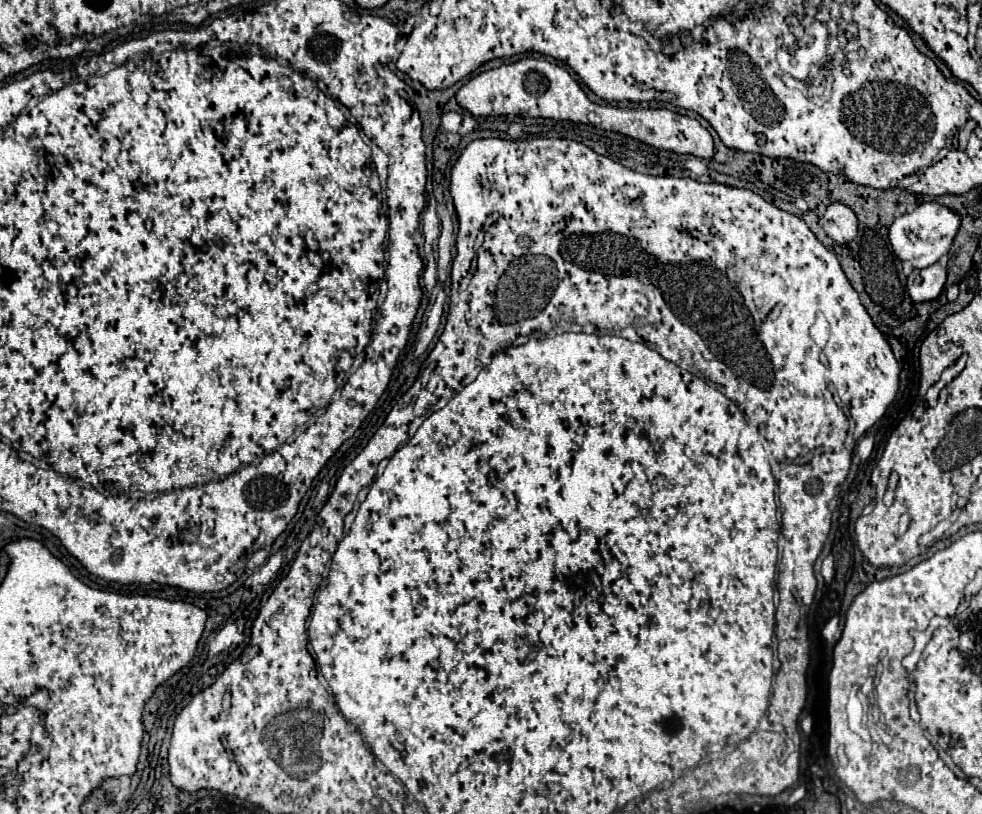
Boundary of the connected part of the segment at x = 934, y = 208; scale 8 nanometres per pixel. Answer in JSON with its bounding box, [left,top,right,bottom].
[889,202,961,268]

